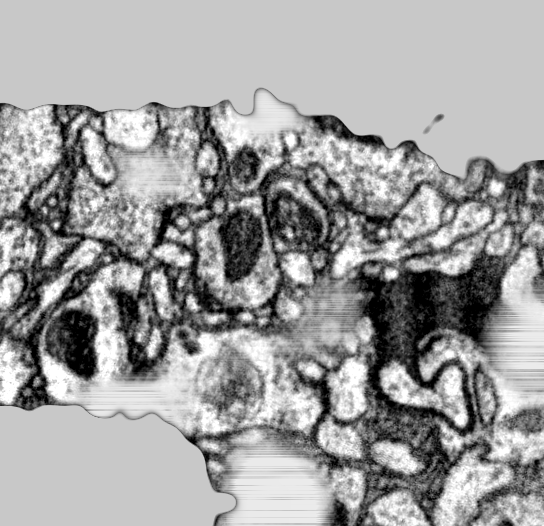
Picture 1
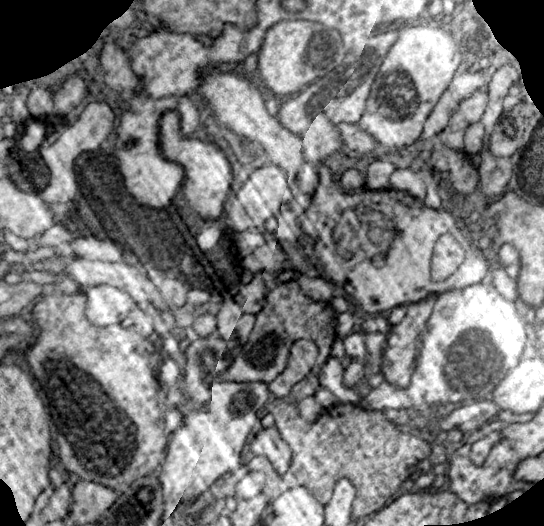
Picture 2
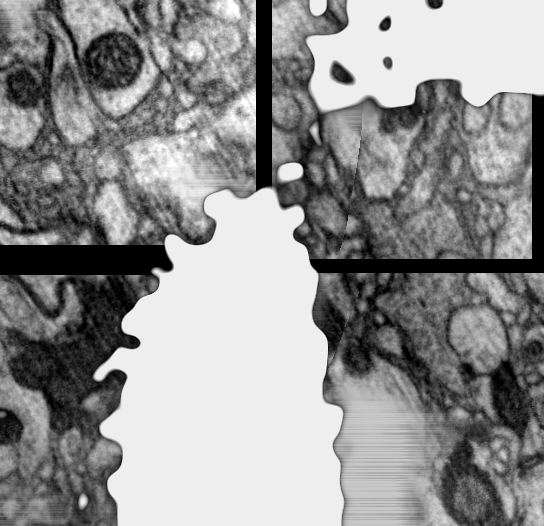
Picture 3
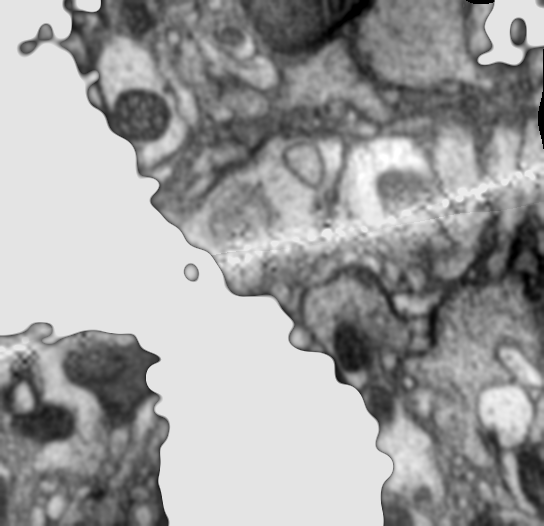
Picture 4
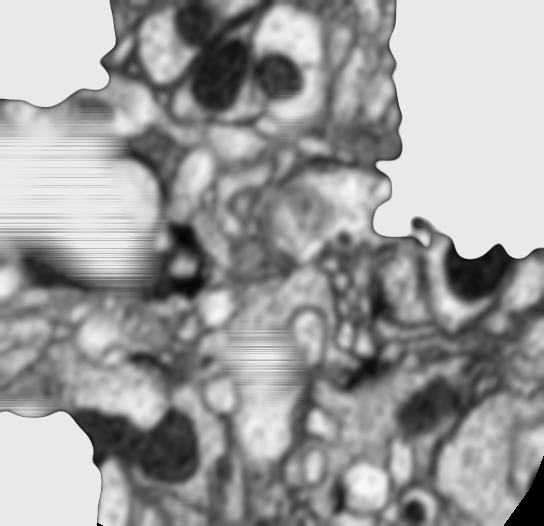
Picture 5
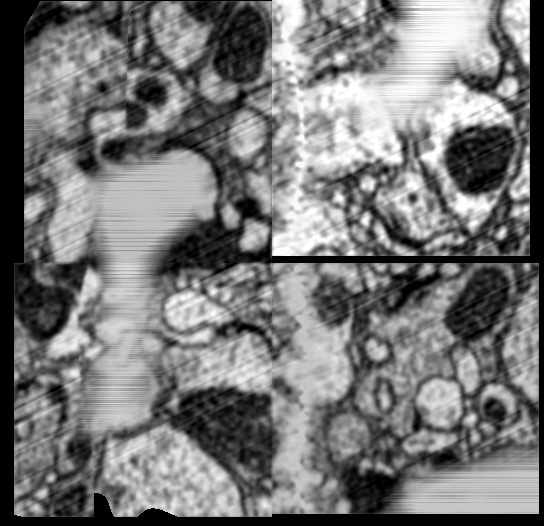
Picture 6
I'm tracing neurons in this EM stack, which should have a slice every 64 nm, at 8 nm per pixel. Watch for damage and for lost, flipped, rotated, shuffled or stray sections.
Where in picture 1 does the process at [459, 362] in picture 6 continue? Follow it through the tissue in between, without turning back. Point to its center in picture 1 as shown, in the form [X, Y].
[94, 147]

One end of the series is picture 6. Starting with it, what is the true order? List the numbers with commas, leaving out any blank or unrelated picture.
6, 5, 2, 4, 1, 3

